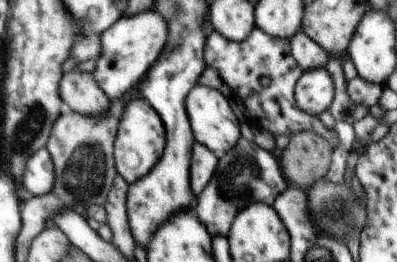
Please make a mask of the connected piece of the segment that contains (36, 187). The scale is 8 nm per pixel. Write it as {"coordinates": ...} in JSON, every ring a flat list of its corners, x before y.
{"coordinates":[[46,149,38,150,27,159,27,170,21,182,30,196,46,195,53,191,55,167]]}

